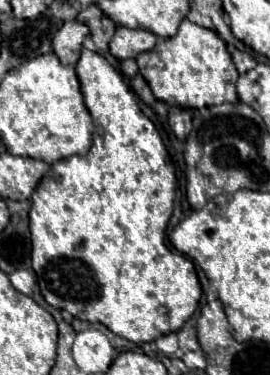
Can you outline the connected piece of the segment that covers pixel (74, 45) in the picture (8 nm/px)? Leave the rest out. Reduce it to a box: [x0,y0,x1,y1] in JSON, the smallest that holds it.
[51,21,89,65]

